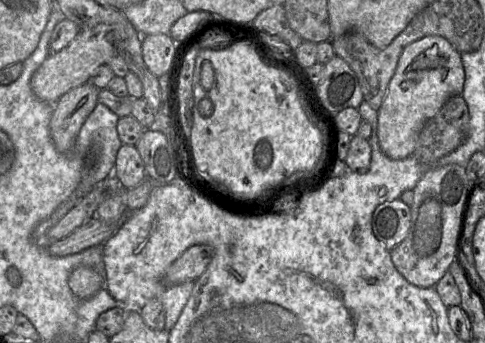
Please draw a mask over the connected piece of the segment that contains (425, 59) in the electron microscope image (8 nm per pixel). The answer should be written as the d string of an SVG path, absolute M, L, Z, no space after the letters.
M426 36L406 46L378 110L377 135L382 152L393 160L412 156L425 123L447 100L462 94L464 81L461 55L445 38Z

